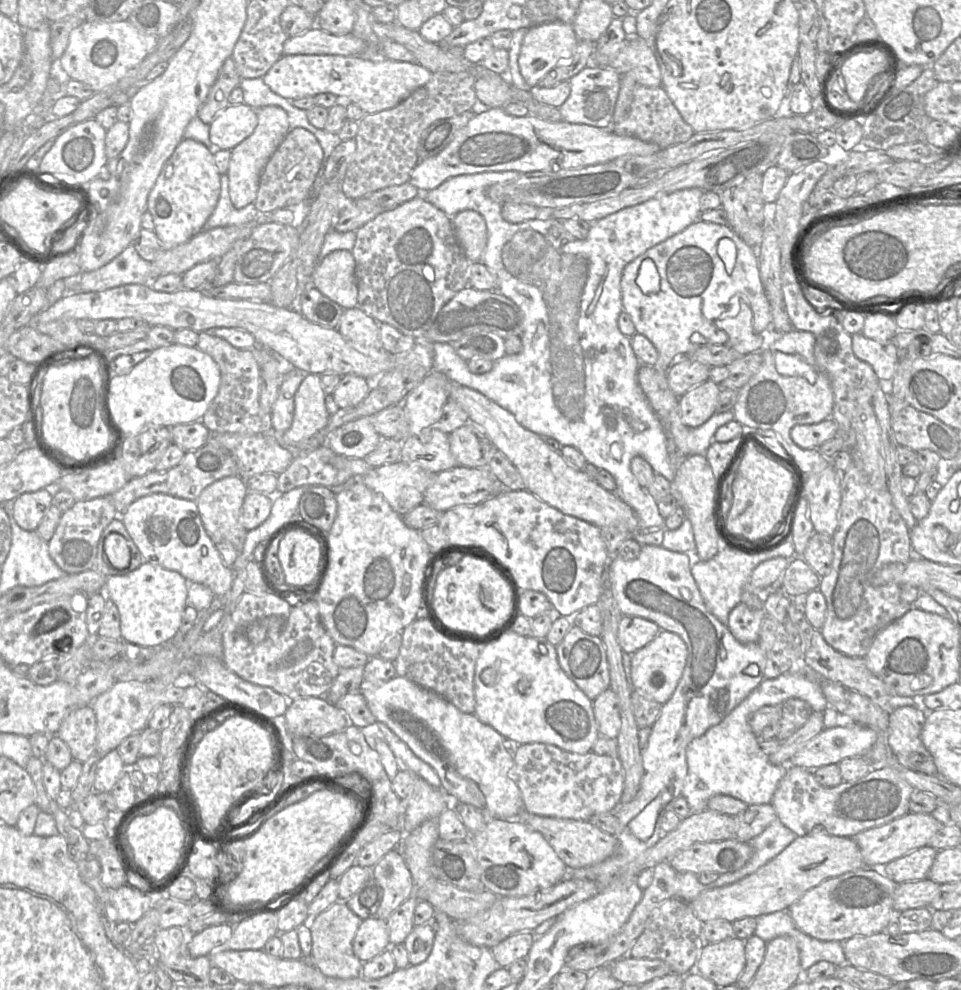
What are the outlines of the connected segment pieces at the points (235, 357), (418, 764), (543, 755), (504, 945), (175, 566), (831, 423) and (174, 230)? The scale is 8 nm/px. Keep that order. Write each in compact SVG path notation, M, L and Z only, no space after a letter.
M206 331L198 333L196 348L212 357L220 369L218 393L201 419L204 426L211 433L255 435L272 432L271 413L265 412L259 404L260 368L252 351L237 349Z
M376 721L372 725L368 725L366 727L371 727L373 731L375 731L375 734L379 734L388 744L389 748L393 752L394 756L397 759L400 759L404 765L408 767L410 771L418 775L419 777L423 778L425 781L427 781L431 786L440 789L441 788L441 782L440 779L436 773L436 771L426 762L422 761L420 758L418 758L412 750L407 746L406 743L404 743L397 735L395 735L388 726L386 726L382 722Z
M525 743L510 750L514 758L513 777L518 785L524 809L531 814L588 821L599 813L613 812L623 792L625 772L618 756L597 755L593 752L577 754L545 743Z
M522 930L490 949L500 967L509 967L515 960L527 957L535 939L534 930Z
M151 494L134 501L123 514L118 515L127 532L138 547L145 562L159 565L180 573L188 582L196 582L210 588L216 597L224 596L230 589L233 573L227 567L207 534L195 501L173 497L167 494Z
M831 417L815 424L795 425L790 430L791 439L803 449L818 449L837 434L838 425Z
M183 139L171 157L164 164L152 188L147 202L147 210L153 216L155 233L164 249L183 244L197 235L213 213L221 193L221 175L214 162L214 149L207 148L193 139Z

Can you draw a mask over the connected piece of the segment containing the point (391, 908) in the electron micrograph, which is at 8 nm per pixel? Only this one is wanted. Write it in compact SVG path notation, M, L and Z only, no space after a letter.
M402 840L400 845L389 851L371 868L371 876L383 889L376 917L387 920L405 900L413 896L415 891L412 875L402 856Z

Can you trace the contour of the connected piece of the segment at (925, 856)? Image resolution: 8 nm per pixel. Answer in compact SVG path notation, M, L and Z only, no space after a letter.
M926 845L881 867L881 873L897 884L927 879L937 854Z

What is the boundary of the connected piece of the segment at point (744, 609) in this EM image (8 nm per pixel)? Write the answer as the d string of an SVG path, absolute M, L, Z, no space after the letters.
M740 602L730 611L727 627L741 643L758 642L760 626L765 616L764 609L751 609Z

